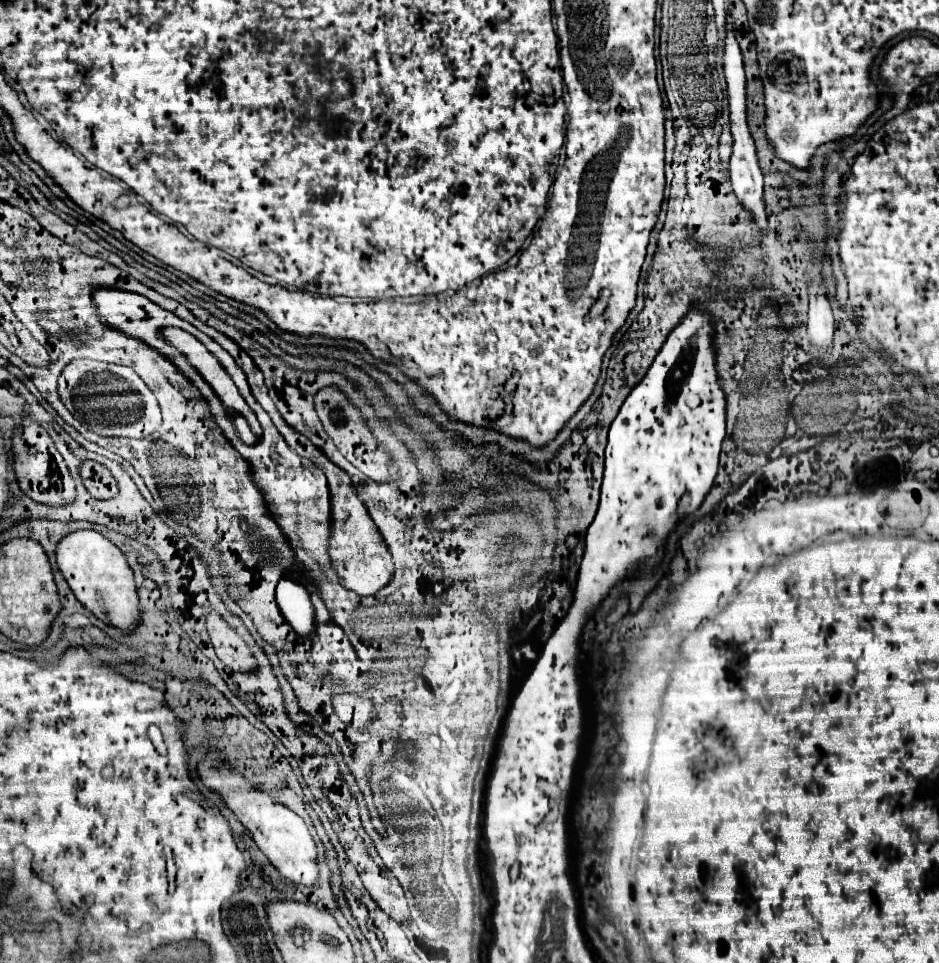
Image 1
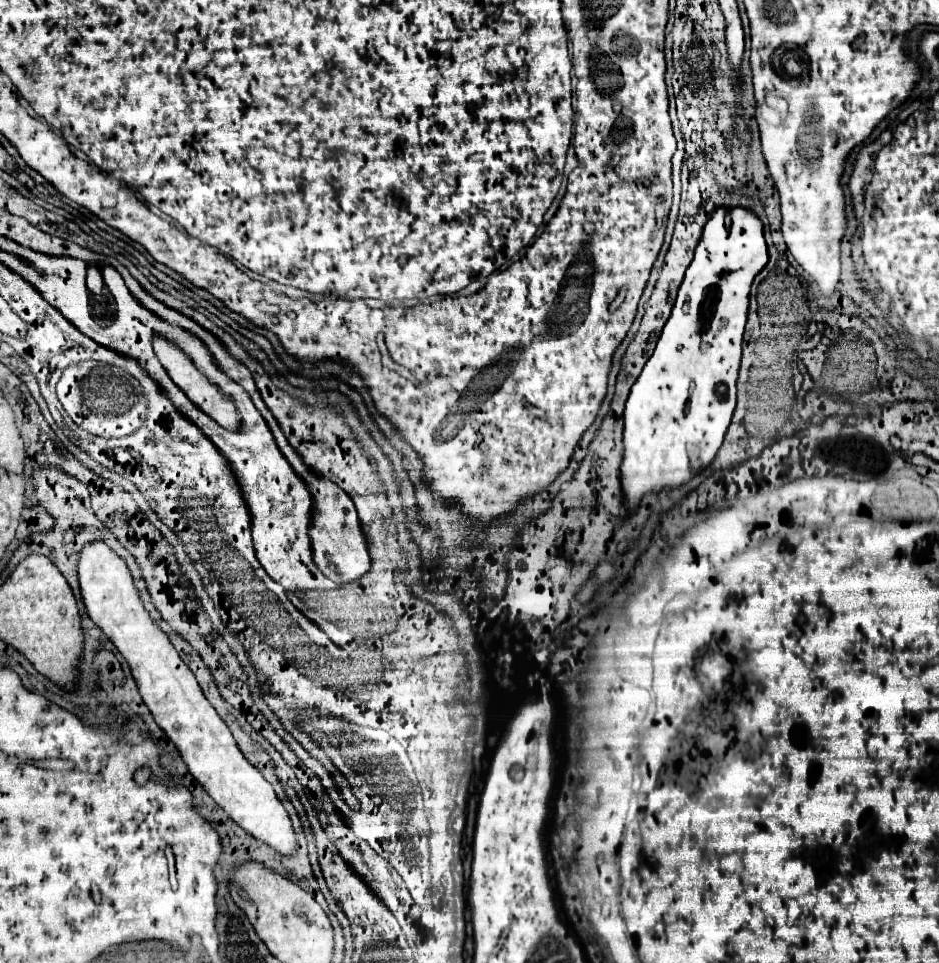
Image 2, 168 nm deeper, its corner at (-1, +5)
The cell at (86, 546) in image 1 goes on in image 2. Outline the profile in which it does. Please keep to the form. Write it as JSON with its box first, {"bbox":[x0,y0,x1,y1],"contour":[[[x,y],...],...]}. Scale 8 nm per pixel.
{"bbox":[79,542,297,854],"contour":[[[103,542],[89,544],[79,558],[79,582],[89,618],[127,660],[143,702],[159,728],[177,746],[181,760],[187,764],[193,778],[245,832],[269,844],[279,854],[291,854],[297,848],[297,838],[289,814],[275,796],[271,784],[241,754],[227,724],[203,696],[193,672],[143,608],[125,560]]]}

